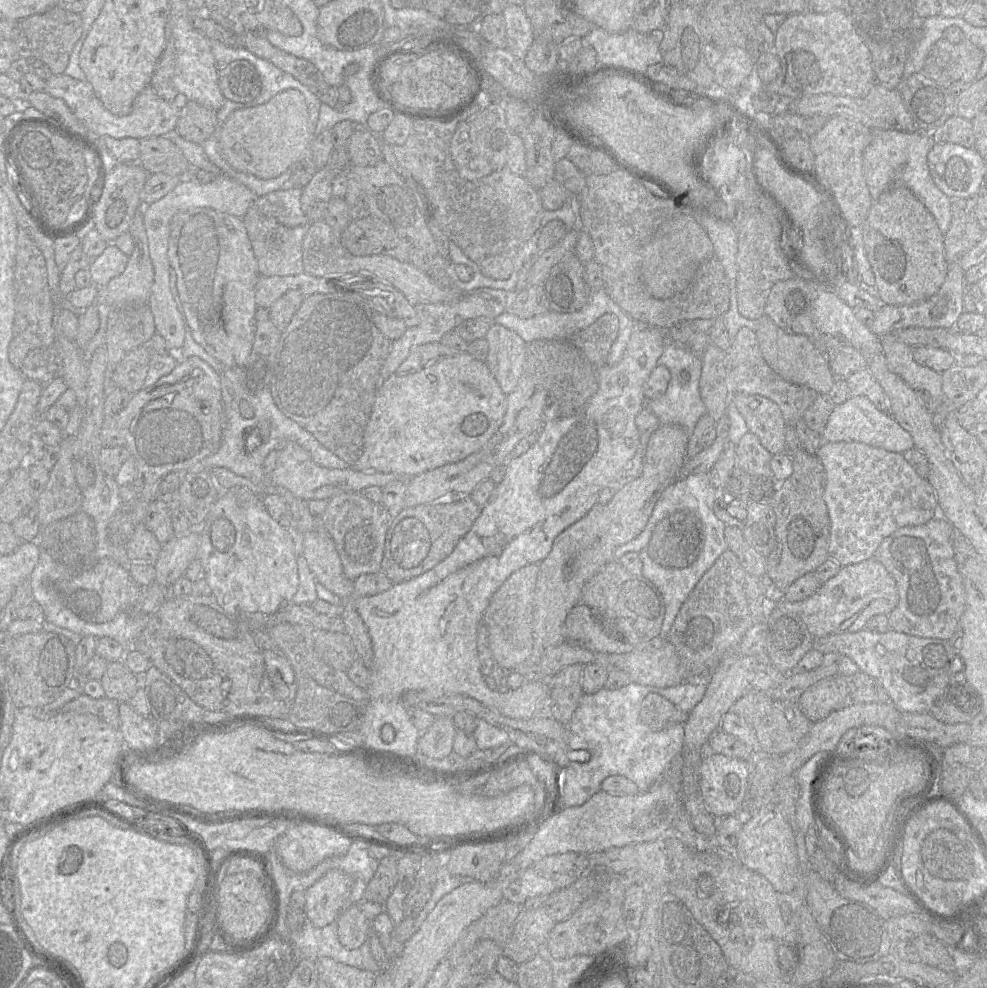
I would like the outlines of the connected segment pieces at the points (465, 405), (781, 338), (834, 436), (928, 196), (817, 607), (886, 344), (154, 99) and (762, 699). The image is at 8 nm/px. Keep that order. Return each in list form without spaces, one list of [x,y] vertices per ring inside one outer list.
[[[430,342],[416,346],[411,350],[407,358],[391,373],[382,380],[375,396],[372,412],[365,427],[363,435],[363,452],[353,466],[360,471],[379,471],[394,473],[403,479],[409,479],[439,466],[460,461],[468,455],[478,451],[489,438],[497,431],[503,421],[507,408],[507,395],[502,391],[499,383],[489,370],[485,361],[478,360],[466,350],[460,351],[443,345],[441,342]]]
[[[765,315],[758,320],[759,327],[755,334],[767,364],[790,383],[809,387],[819,394],[828,394],[837,378],[831,370],[825,351],[812,338],[786,332]]]
[[[851,396],[846,402],[836,405],[829,417],[821,438],[822,441],[829,442],[860,442],[899,454],[915,448],[912,436],[904,430],[889,413],[880,410],[865,396]]]
[[[871,129],[872,141],[862,154],[862,168],[874,204],[882,205],[892,193],[908,188],[932,214],[939,228],[947,233],[952,221],[952,200],[934,183],[927,163],[929,151],[935,140],[925,132],[904,132],[898,130]]]
[[[874,558],[843,566],[832,578],[822,583],[820,588],[810,597],[798,602],[782,600],[774,607],[784,608],[797,614],[806,624],[814,638],[843,632],[855,633],[865,628],[866,623],[876,615],[889,615],[899,600],[897,585],[883,564]]]
[[[888,333],[879,337],[888,367],[892,372],[897,374],[901,379],[903,379],[903,381],[905,381],[906,384],[908,384],[916,392],[928,394],[936,399],[943,399],[942,374],[935,372],[928,367],[919,365],[914,360],[913,348],[904,344],[903,342],[900,342],[894,336],[894,333]]]
[[[52,75],[46,81],[45,92],[62,99],[74,115],[96,136],[126,137],[143,139],[151,136],[165,136],[176,131],[181,102],[168,102],[161,99],[151,85],[142,90],[132,104],[128,115],[117,116],[107,110],[96,96],[92,85],[87,81],[76,80],[70,76]]]
[[[751,688],[730,711],[743,718],[755,731],[761,755],[781,755],[794,749],[808,733],[812,722],[801,712],[797,702],[780,702],[769,693]]]

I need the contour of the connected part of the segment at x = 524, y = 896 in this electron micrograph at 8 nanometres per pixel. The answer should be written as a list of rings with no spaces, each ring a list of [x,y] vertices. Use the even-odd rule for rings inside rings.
[[[526,869],[518,878],[504,889],[503,899],[515,904],[523,905],[534,896],[549,896],[557,890],[556,884],[535,869]]]

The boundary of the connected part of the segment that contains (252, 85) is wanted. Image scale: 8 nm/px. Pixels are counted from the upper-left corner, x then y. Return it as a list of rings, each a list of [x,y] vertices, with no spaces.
[[[236,60],[218,70],[219,88],[226,100],[247,103],[261,91],[261,80],[254,66],[246,60]]]

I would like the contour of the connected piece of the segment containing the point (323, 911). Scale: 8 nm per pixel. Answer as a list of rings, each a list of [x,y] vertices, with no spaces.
[[[338,869],[326,872],[305,890],[306,918],[318,928],[332,923],[348,904],[353,878]]]

